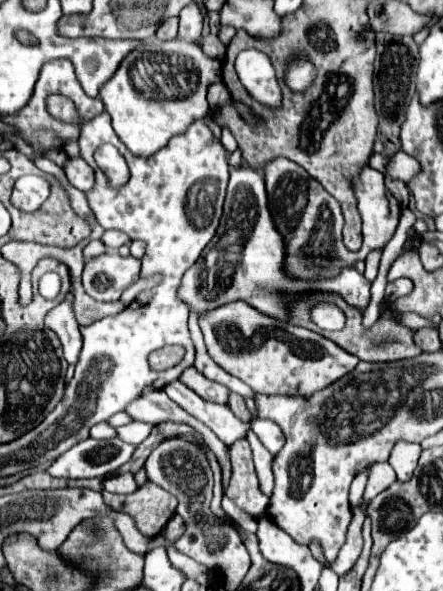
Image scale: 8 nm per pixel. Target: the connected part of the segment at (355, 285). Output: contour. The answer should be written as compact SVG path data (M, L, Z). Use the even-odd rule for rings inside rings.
M355 267L341 269L339 275L333 277L333 279L317 279L317 281L305 279L305 281L307 281L307 289L339 293L349 305L365 309L367 303L369 303L369 287L371 287L371 283Z

